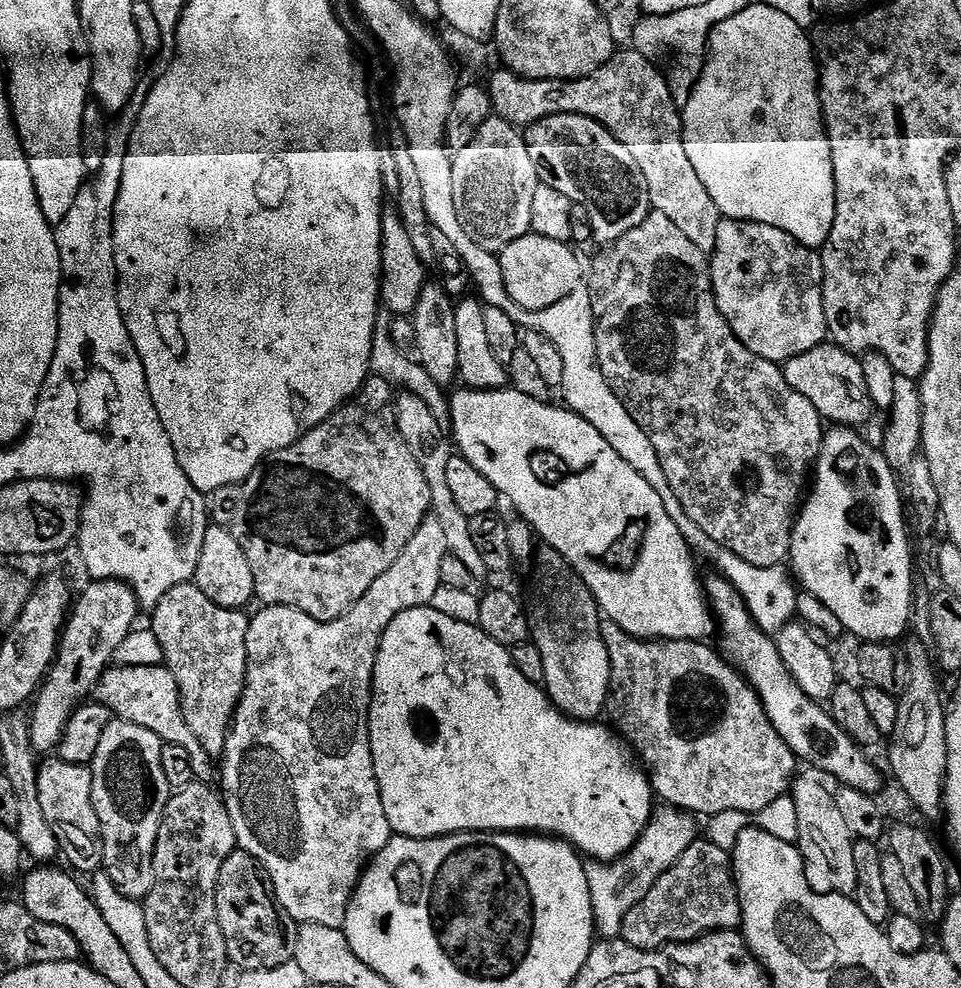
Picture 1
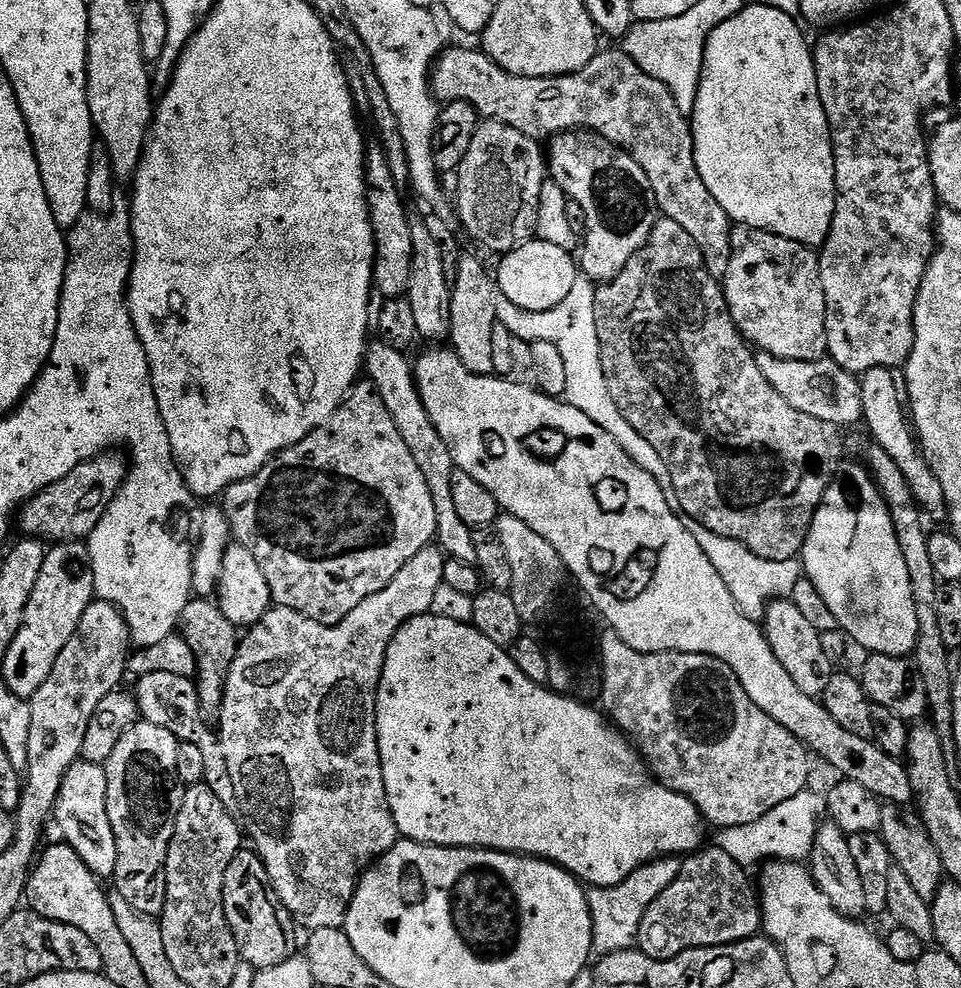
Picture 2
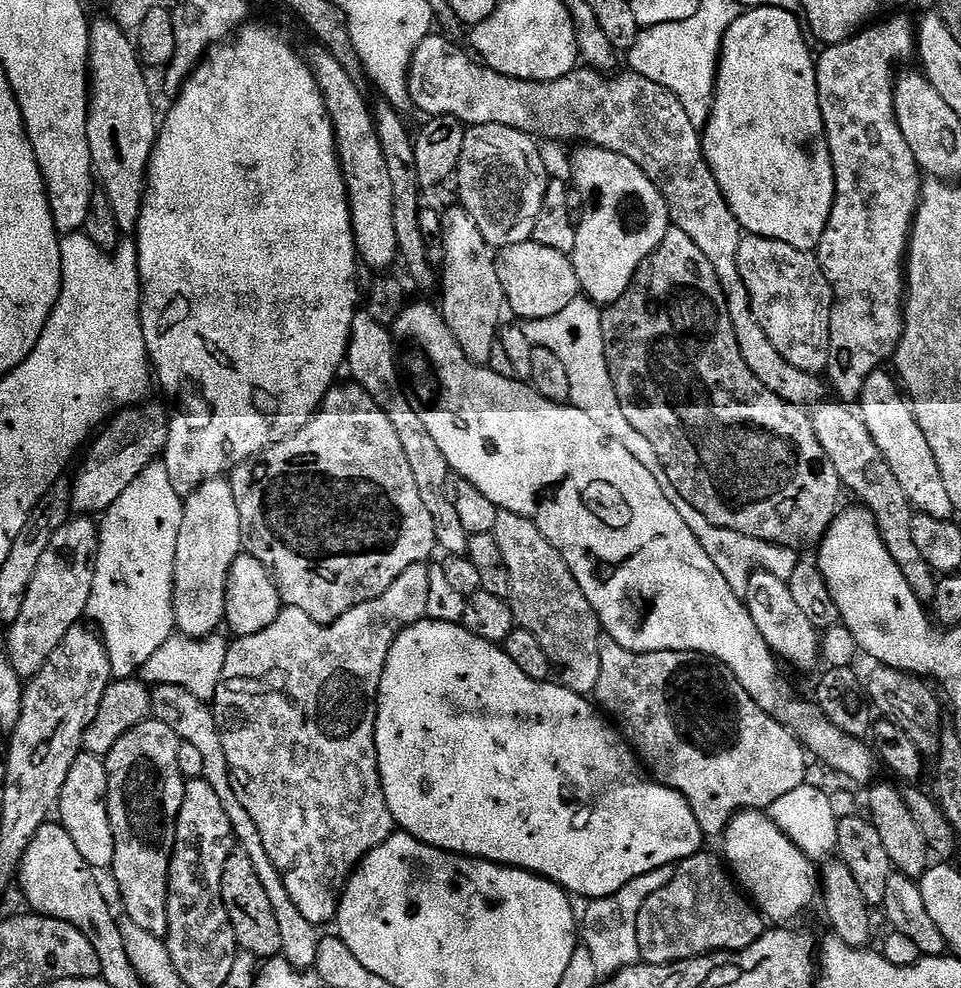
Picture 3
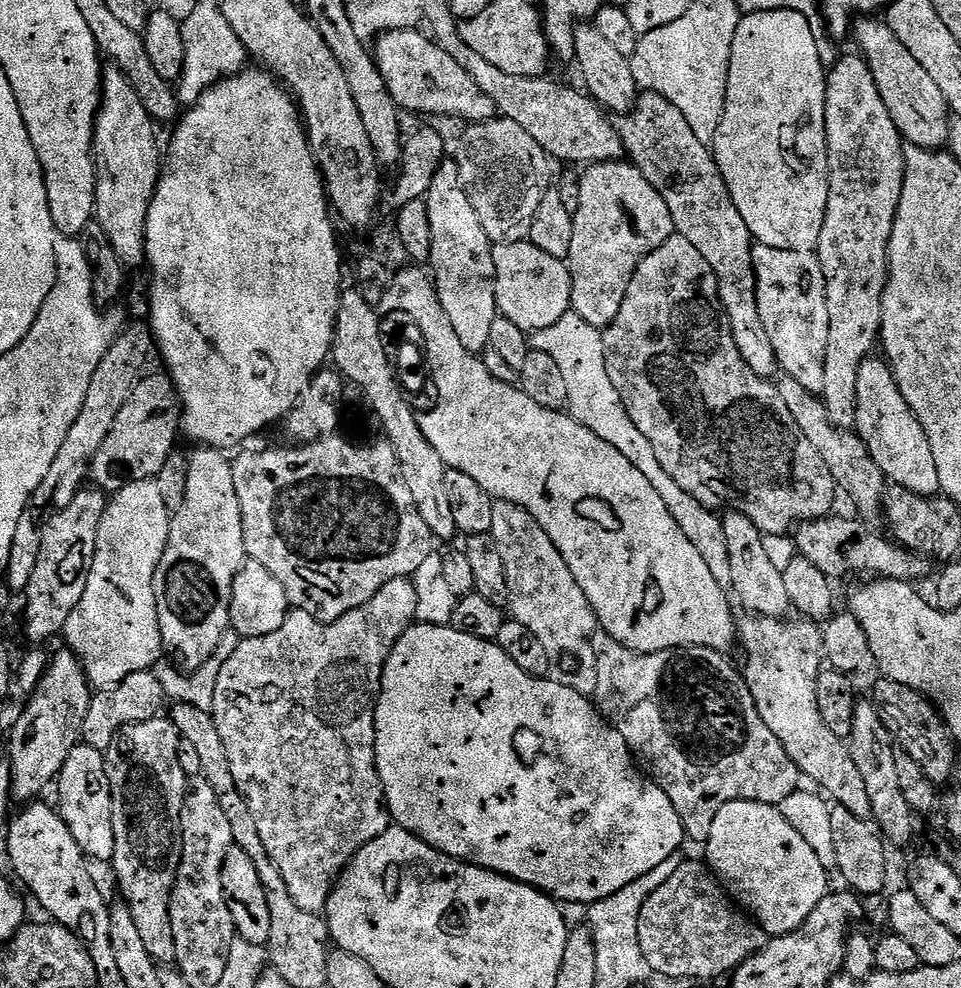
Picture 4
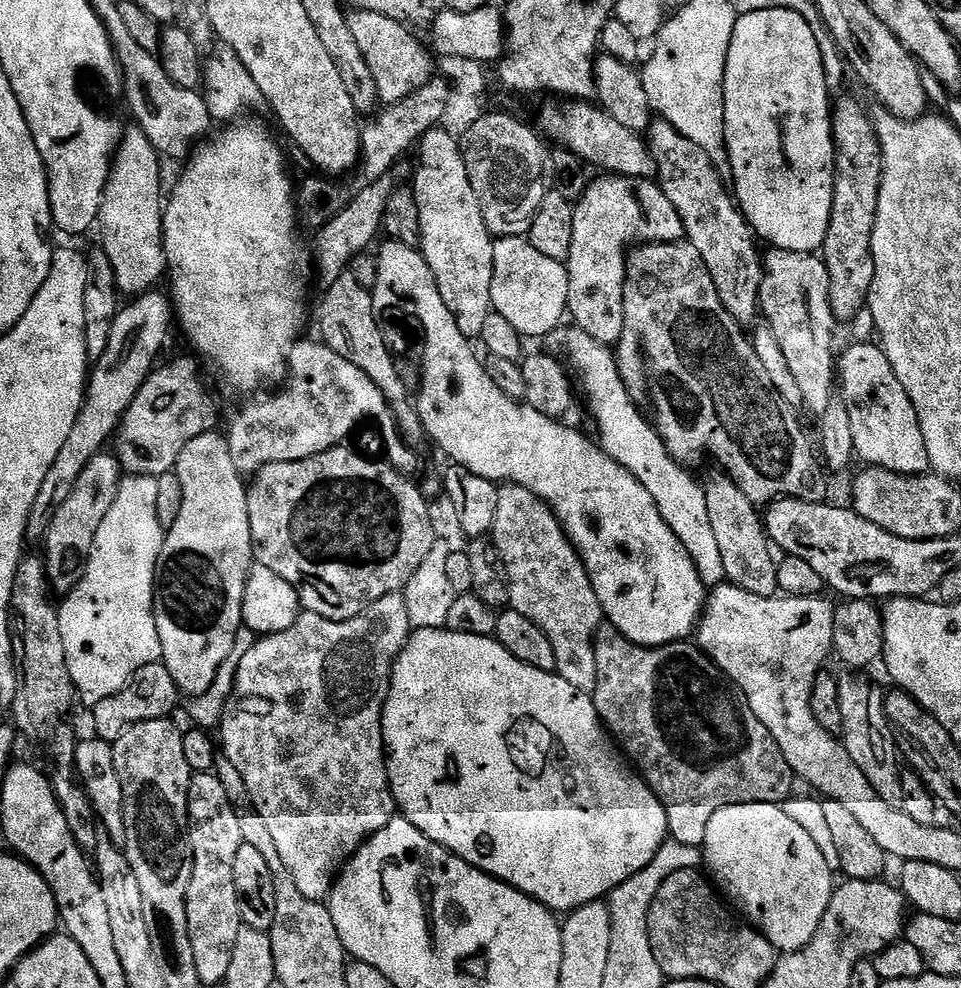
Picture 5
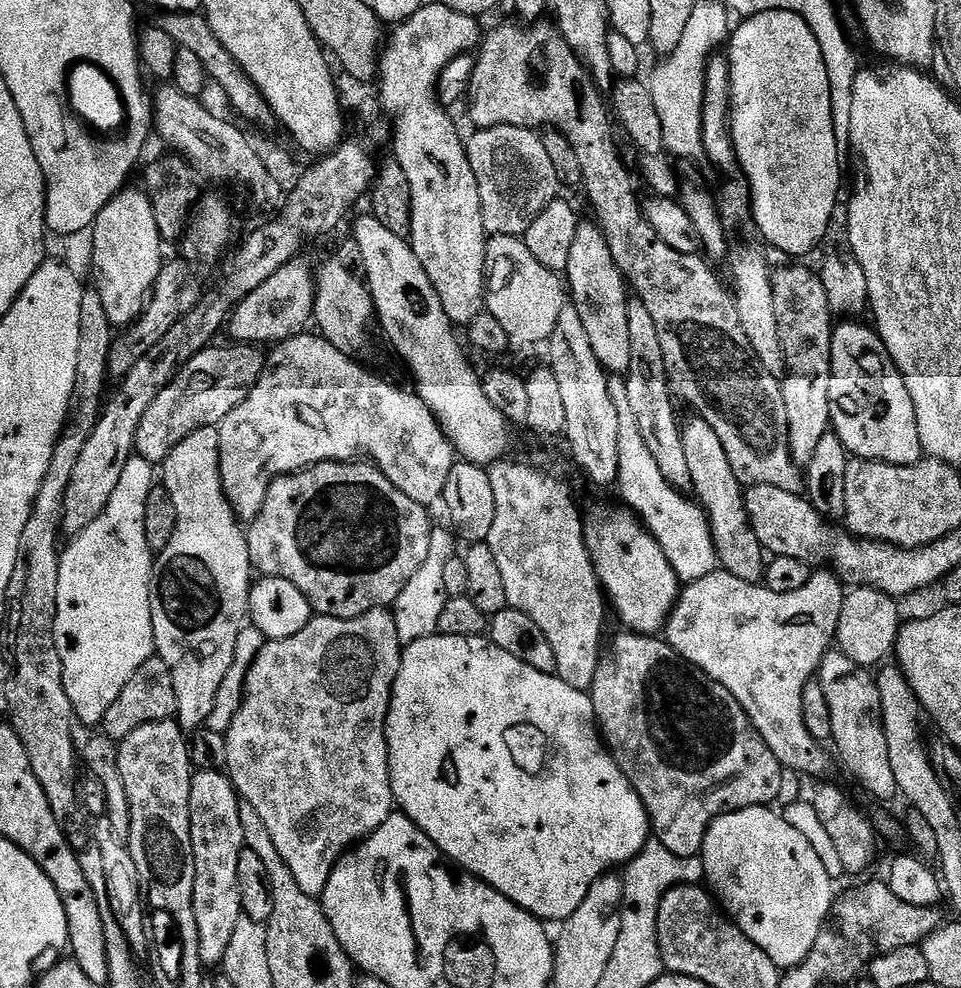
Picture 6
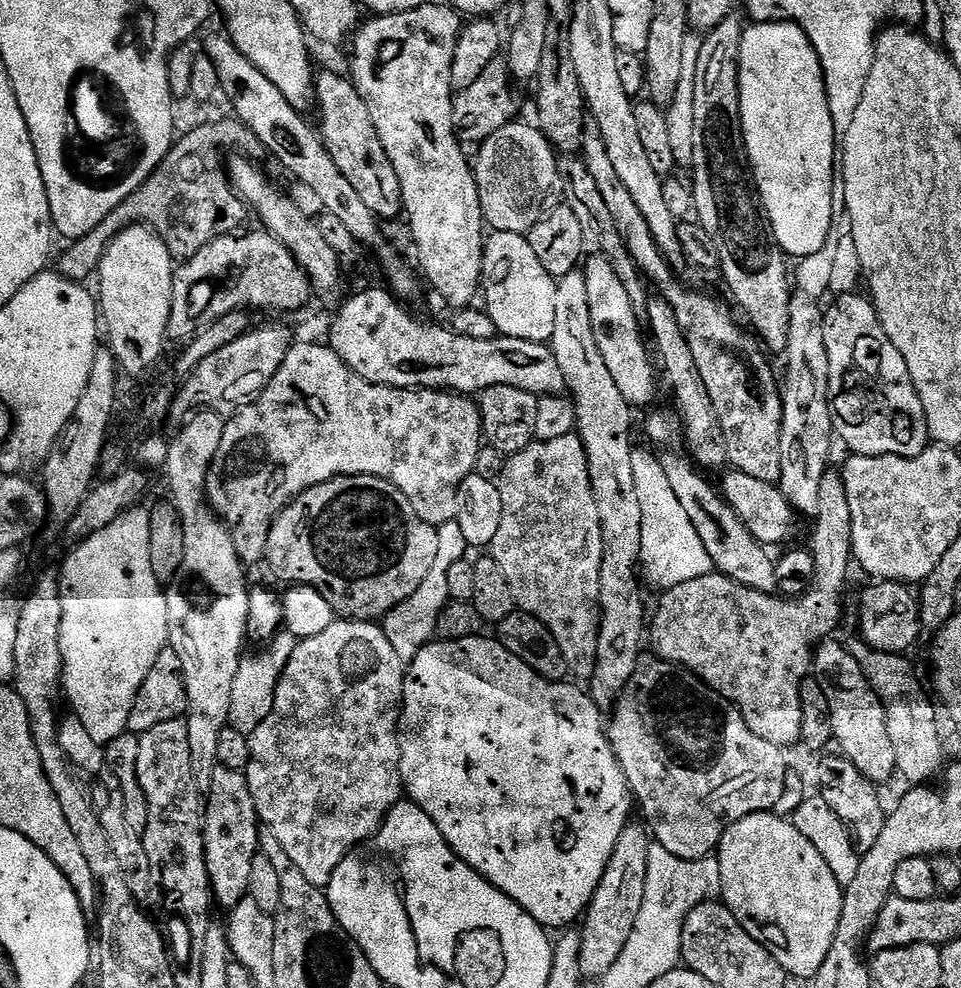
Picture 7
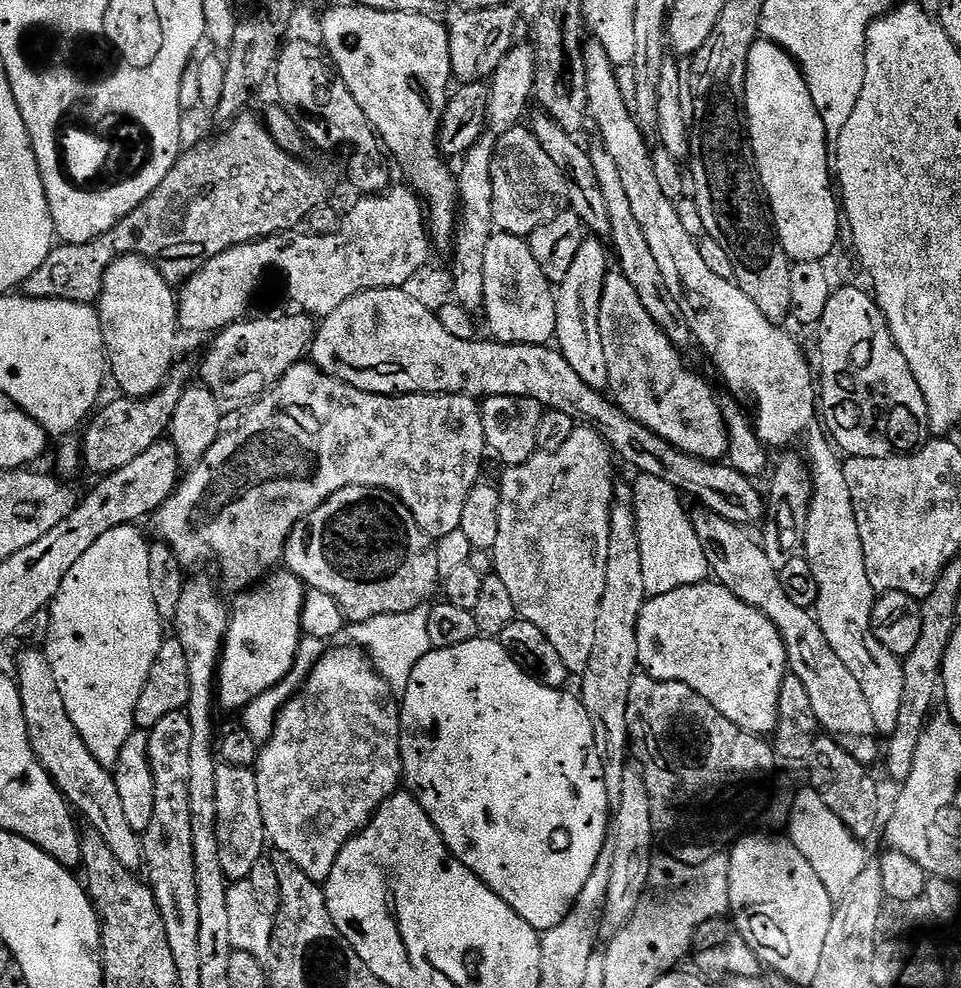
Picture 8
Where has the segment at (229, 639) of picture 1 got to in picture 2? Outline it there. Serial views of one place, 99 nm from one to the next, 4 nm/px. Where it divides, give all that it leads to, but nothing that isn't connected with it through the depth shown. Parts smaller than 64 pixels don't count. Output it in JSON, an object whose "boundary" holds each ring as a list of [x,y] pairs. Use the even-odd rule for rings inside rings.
{"boundary":[[[193,598],[188,601],[186,610],[180,615],[178,632],[179,635],[184,638],[185,642],[189,644],[190,650],[192,650],[196,656],[194,679],[196,689],[200,695],[200,707],[203,708],[205,717],[215,717],[217,713],[219,713],[222,702],[224,701],[224,684],[228,681],[228,671],[236,657],[238,629],[236,625],[230,622],[230,618],[226,618],[226,614],[222,614],[219,603],[213,602],[208,598]]]}

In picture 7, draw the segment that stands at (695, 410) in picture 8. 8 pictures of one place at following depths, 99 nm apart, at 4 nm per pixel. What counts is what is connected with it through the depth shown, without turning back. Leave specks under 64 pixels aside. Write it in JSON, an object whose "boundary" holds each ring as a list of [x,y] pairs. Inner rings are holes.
{"boundary":[[[589,255],[583,261],[582,271],[586,278],[594,342],[598,342],[598,350],[602,350],[602,359],[605,360],[610,375],[613,376],[618,390],[622,390],[622,398],[626,398],[628,404],[639,406],[650,403],[656,396],[656,380],[652,377],[654,356],[649,345],[648,348],[644,345],[644,336],[640,333],[643,332],[642,326],[634,314],[630,294],[626,294],[626,286],[622,286],[618,274],[614,274],[614,266],[610,266],[610,262],[606,262],[602,255]]]}

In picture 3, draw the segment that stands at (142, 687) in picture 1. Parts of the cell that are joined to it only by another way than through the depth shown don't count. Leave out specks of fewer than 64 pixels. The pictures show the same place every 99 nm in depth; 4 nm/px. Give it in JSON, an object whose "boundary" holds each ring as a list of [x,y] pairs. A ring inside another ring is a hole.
{"boundary":[[[158,685],[151,689],[152,694],[152,716],[155,719],[166,722],[174,734],[185,744],[192,744],[202,754],[204,762],[203,780],[210,782],[214,786],[214,794],[222,798],[222,807],[226,810],[226,818],[230,818],[232,823],[233,837],[238,841],[239,847],[254,862],[254,870],[258,870],[258,878],[262,878],[262,886],[266,886],[266,894],[270,894],[270,902],[274,906],[274,914],[278,918],[278,930],[282,930],[282,955],[289,960],[295,968],[307,970],[315,969],[319,958],[319,948],[322,939],[322,932],[317,925],[306,922],[294,906],[290,894],[286,890],[284,880],[280,876],[280,871],[270,860],[270,854],[266,854],[266,846],[262,844],[262,834],[258,826],[254,826],[254,818],[250,818],[250,813],[246,811],[246,806],[236,793],[236,785],[232,778],[232,771],[226,762],[226,750],[222,746],[220,737],[220,727],[216,725],[215,711],[205,701],[200,700],[191,693],[190,690],[183,689],[182,686]]]}

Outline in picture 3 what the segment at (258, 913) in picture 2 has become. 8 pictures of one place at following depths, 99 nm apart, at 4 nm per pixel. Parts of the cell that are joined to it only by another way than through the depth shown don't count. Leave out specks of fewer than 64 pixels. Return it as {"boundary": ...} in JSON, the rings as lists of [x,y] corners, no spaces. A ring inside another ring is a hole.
{"boundary":[[[243,850],[233,851],[226,862],[226,870],[222,874],[222,898],[234,926],[237,945],[243,951],[257,958],[281,955],[282,930],[278,930],[278,918],[274,914],[270,894],[266,894],[266,886],[262,886],[262,878],[258,878],[254,862],[250,862]]]}

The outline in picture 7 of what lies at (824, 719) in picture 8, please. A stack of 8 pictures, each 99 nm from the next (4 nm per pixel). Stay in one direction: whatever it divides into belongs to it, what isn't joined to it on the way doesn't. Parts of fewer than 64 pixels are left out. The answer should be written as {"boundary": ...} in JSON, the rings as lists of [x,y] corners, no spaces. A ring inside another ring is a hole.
{"boundary":[[[664,452],[660,456],[660,468],[664,471],[667,491],[678,498],[682,510],[690,522],[694,522],[694,530],[698,530],[698,538],[702,538],[702,546],[706,546],[706,554],[710,554],[713,569],[719,575],[729,576],[747,588],[759,592],[776,592],[776,560],[765,545],[758,543],[750,534],[750,530],[738,518],[738,514],[723,495],[707,480],[705,473],[687,455],[679,456],[676,452]],[[829,638],[814,652],[814,679],[822,686],[826,702],[830,702],[830,722],[835,747],[862,775],[873,784],[883,786],[891,776],[897,775],[894,762],[894,746],[890,746],[890,734],[886,734],[884,704],[870,686],[862,666],[853,658],[851,651]]]}

